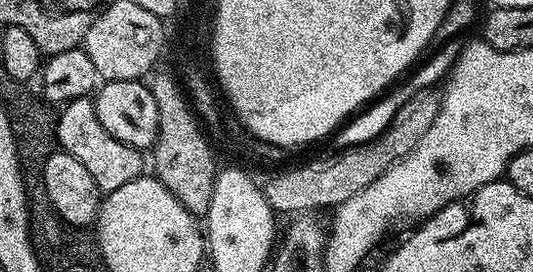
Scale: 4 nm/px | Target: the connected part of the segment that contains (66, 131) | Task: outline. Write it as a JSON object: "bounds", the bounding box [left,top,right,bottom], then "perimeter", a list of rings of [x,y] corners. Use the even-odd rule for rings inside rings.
{"bounds":[56,96,146,194],"perimeter":[[[83,96],[77,100],[70,100],[59,109],[56,116],[56,143],[59,151],[74,154],[90,178],[94,178],[101,193],[107,194],[118,190],[118,186],[126,186],[126,182],[134,182],[145,171],[146,160],[139,151],[131,148],[126,142],[118,142],[114,134],[109,134],[102,122],[98,122],[98,110],[89,97]],[[145,164],[145,168],[144,168]]]}

